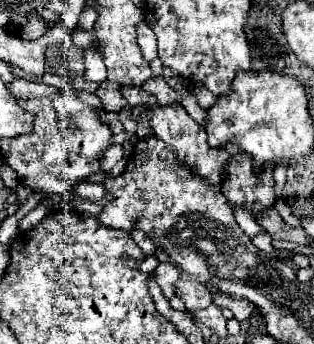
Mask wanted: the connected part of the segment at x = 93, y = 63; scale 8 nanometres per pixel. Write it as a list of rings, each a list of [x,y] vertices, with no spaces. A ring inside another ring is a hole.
[[[98,38],[94,42],[94,46],[84,50],[84,66],[86,66],[86,70],[84,70],[82,78],[86,82],[98,82],[100,84],[100,82],[106,80],[106,68],[104,68],[104,62],[102,62],[100,54],[96,52],[96,44],[98,44]]]

